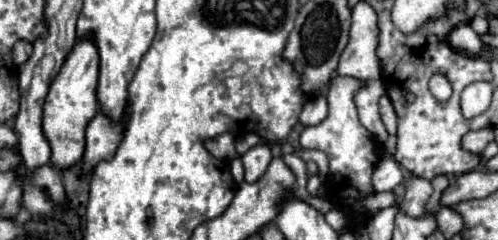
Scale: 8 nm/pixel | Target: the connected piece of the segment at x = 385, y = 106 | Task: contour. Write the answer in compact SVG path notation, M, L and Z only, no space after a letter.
M381 96L381 100L379 100L379 114L381 114L381 120L383 120L387 132L397 134L397 116L395 116L393 104L387 96Z

